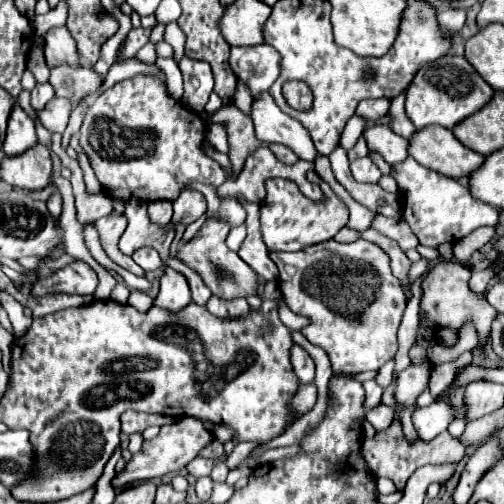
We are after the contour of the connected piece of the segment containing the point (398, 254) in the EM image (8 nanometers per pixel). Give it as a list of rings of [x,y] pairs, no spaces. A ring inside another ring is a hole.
[[[368,229],[368,231],[364,231],[364,233],[362,233],[362,239],[368,239],[368,241],[372,241],[372,243],[376,243],[378,247],[382,247],[384,253],[390,257],[392,273],[394,273],[400,281],[406,279],[406,273],[408,273],[408,269],[410,269],[410,261],[408,261],[408,257],[404,255],[404,251],[398,247],[396,241],[384,237],[384,235],[378,233],[376,229]]]

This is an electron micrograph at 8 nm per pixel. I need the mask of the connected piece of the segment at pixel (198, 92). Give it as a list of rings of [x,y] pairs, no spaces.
[[[184,57],[178,63],[182,77],[184,77],[184,97],[182,103],[186,107],[190,107],[196,113],[204,111],[204,105],[208,103],[208,97],[214,89],[214,79],[212,79],[212,71],[210,65],[204,61],[196,61],[196,59],[188,59]]]

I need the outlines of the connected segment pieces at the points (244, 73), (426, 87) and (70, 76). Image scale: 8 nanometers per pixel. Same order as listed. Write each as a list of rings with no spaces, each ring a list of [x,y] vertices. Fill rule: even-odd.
[[[252,45],[252,47],[232,47],[230,49],[230,67],[234,75],[250,89],[252,99],[268,91],[276,81],[280,67],[280,55],[270,45]]]
[[[444,55],[432,63],[420,67],[416,77],[406,89],[406,115],[416,129],[426,125],[442,125],[452,129],[464,117],[476,113],[490,97],[494,89],[474,71],[474,67],[458,55]]]
[[[56,65],[50,69],[50,85],[56,91],[56,97],[66,97],[76,107],[82,99],[96,93],[104,83],[104,77],[98,75],[92,67],[80,65]]]

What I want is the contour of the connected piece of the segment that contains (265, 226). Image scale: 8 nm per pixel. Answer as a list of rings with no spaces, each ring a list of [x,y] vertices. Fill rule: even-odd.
[[[308,171],[308,179],[320,185],[320,189],[326,195],[326,203],[314,203],[306,199],[292,181],[286,179],[266,181],[266,199],[260,205],[260,231],[268,251],[300,251],[306,245],[334,239],[334,235],[348,225],[350,213],[344,201],[330,189],[330,185],[316,171]]]

